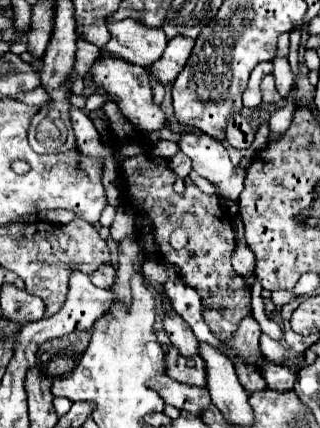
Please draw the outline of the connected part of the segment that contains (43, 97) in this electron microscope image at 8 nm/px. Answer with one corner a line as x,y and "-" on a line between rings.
41,87
33,89
33,93
23,93
21,97
17,97
17,101
21,103
27,103
27,105
35,105
35,107
43,107
47,103
47,93
41,91

